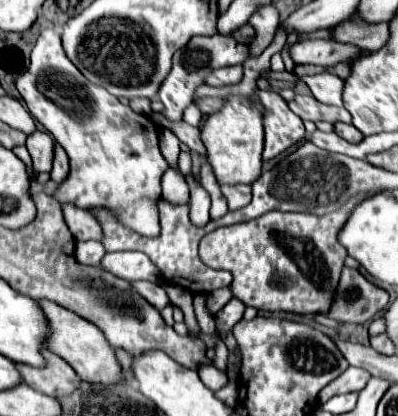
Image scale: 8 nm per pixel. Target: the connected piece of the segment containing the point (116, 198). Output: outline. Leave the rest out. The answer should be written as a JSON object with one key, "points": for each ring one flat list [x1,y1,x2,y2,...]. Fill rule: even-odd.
{"points":[[52,27,40,33,32,49,30,67,22,77,18,77,16,89,26,101,28,111,34,115,34,119,38,119,44,125,44,129,64,147,64,151,70,157,70,175,58,187,56,199,60,203,72,201,82,209,90,209,96,205,110,207,130,229,146,237,156,237,160,233,156,201,160,199,160,179,168,169,168,163,164,161,158,149,156,125,144,115,134,113,128,105,122,105,114,95,100,89,100,85,90,83,66,57,60,33]]}

